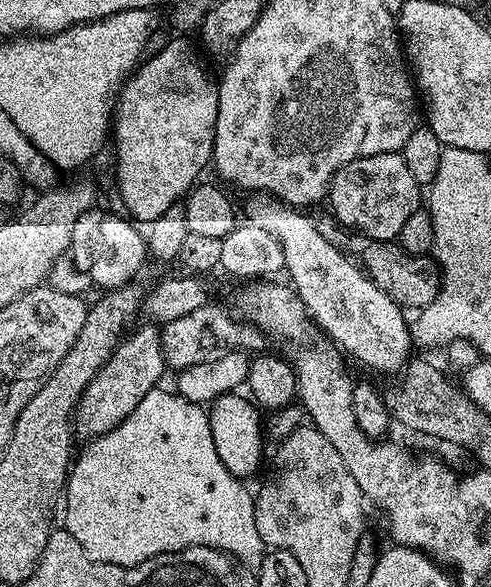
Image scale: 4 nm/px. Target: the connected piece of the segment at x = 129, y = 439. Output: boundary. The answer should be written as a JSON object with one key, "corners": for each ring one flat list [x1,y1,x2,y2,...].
{"corners":[[160,386,153,388,150,394,146,394,146,398,142,398,142,402,138,402,138,406,134,406,134,410,117,428,110,430,105,436,95,437,85,447,89,448,81,456,79,453,75,457,66,481,66,495,62,500,63,527,67,528,74,538,78,538,78,546,82,546,82,550,86,550,90,559,103,564,117,564,127,568,132,568,135,564,141,564,147,560,153,560,156,556,167,552,177,552,183,548,189,548,195,544,217,548,219,552,227,552,229,557,235,559,236,556,240,560,248,560,251,556,259,557,262,545,258,526,254,522,256,505,253,493,251,491,248,493,244,489,245,481,241,477,230,474,230,470,226,470,226,466,222,466,222,462,218,458,218,450,214,450,214,440,210,438,207,411,201,405,191,404,186,398,176,395,175,391,163,392,162,389,163,387]]}

